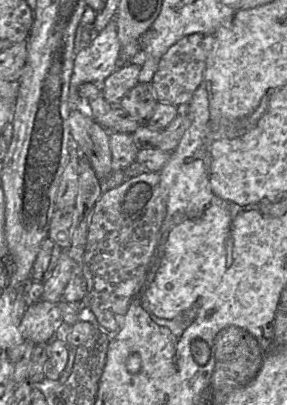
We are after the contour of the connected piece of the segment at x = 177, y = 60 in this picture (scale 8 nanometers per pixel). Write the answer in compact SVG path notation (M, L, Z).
M195 33L181 38L168 49L161 57L151 81L157 102L177 107L184 107L190 103L203 79L214 41L214 35Z

